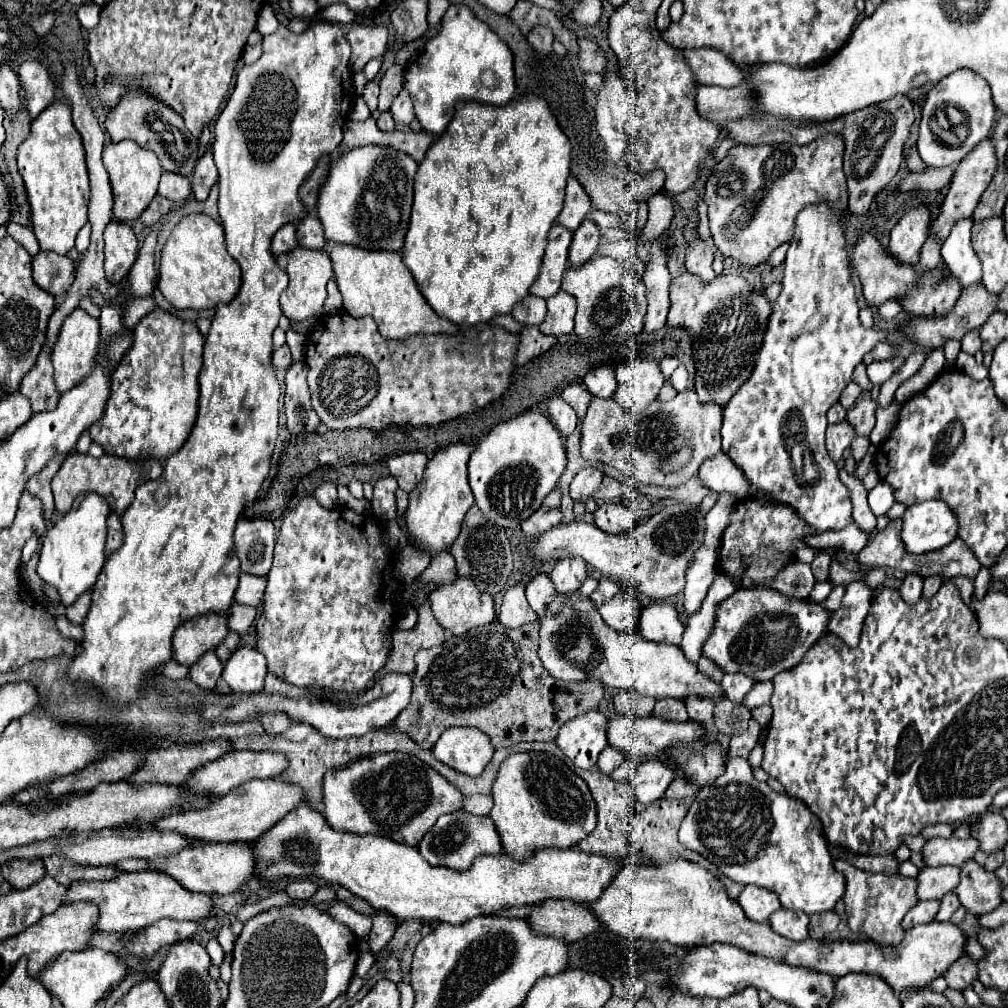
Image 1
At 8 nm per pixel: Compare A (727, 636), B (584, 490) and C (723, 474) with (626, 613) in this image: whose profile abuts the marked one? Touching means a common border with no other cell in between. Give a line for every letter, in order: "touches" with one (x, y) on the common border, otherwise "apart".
A: apart
B: apart
C: apart

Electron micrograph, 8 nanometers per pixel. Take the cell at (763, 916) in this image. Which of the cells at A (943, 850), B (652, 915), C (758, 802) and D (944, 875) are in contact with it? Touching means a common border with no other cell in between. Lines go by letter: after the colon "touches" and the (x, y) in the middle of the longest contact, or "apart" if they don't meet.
A: apart
B: touches (748, 916)
C: touches (766, 889)
D: apart

